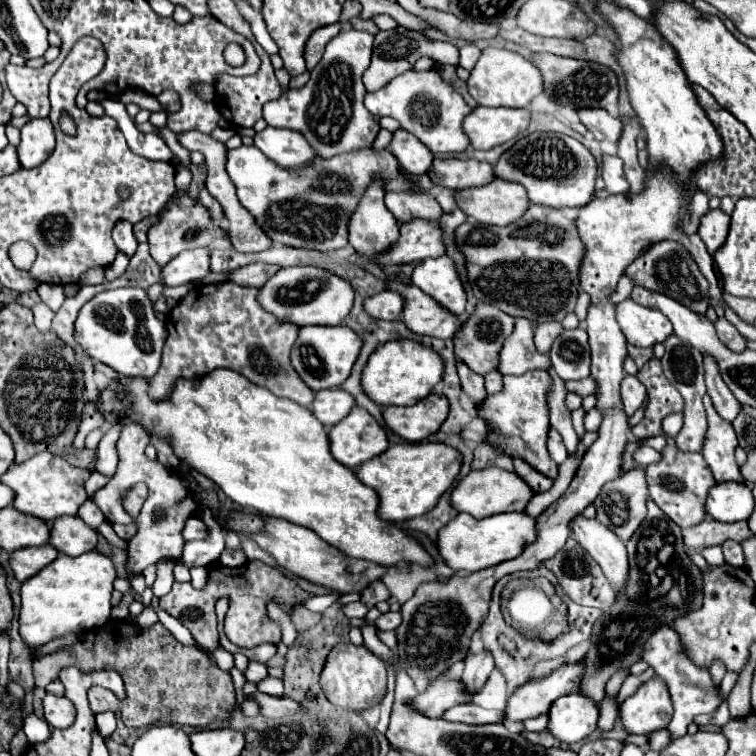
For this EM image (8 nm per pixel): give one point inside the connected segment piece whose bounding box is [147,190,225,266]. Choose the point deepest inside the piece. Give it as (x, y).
(184, 224)

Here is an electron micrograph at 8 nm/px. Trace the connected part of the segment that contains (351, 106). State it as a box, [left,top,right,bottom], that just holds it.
[263,28,379,158]

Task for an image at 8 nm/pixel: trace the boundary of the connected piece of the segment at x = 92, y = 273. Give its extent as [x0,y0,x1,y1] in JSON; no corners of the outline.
[79,266,105,286]

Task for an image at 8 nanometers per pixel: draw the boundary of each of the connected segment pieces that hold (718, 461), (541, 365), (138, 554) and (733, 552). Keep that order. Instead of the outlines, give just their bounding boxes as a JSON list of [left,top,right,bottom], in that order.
[[701,394,745,482],[499,318,549,374],[95,424,197,582],[721,540,745,566]]

